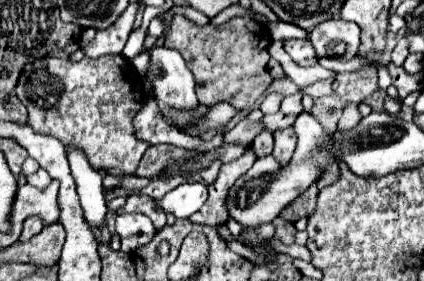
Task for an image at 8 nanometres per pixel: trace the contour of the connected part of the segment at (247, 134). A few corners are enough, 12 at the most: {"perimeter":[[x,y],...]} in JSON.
{"perimeter":[[241,120],[225,142],[249,142],[263,130],[263,122]]}

